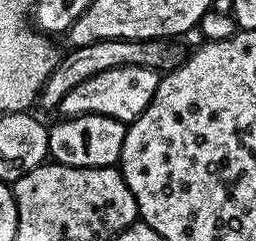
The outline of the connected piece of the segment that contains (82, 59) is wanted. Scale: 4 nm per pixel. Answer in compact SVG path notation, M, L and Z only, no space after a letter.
M104 39L96 43L88 43L88 47L73 47L69 52L63 52L59 56L52 75L48 75L44 87L38 95L37 104L39 106L43 105L46 109L57 110L61 106L64 95L68 95L68 91L80 87L80 83L84 83L84 79L92 79L92 75L100 75L104 71L127 67L169 71L177 65L181 65L184 60L184 52L182 53L181 47L170 39L148 39L147 41Z

